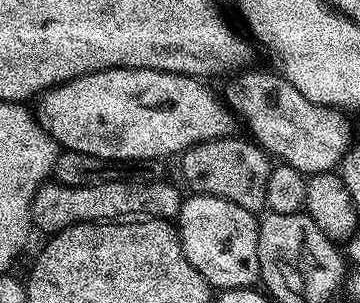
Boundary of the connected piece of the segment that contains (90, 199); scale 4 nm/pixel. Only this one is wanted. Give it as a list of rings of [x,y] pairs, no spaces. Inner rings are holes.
[[[167,179],[136,183],[132,180],[106,181],[98,185],[69,188],[57,182],[40,185],[32,199],[32,222],[37,229],[55,234],[71,224],[120,222],[125,218],[151,218],[175,221],[180,215],[182,195]]]

